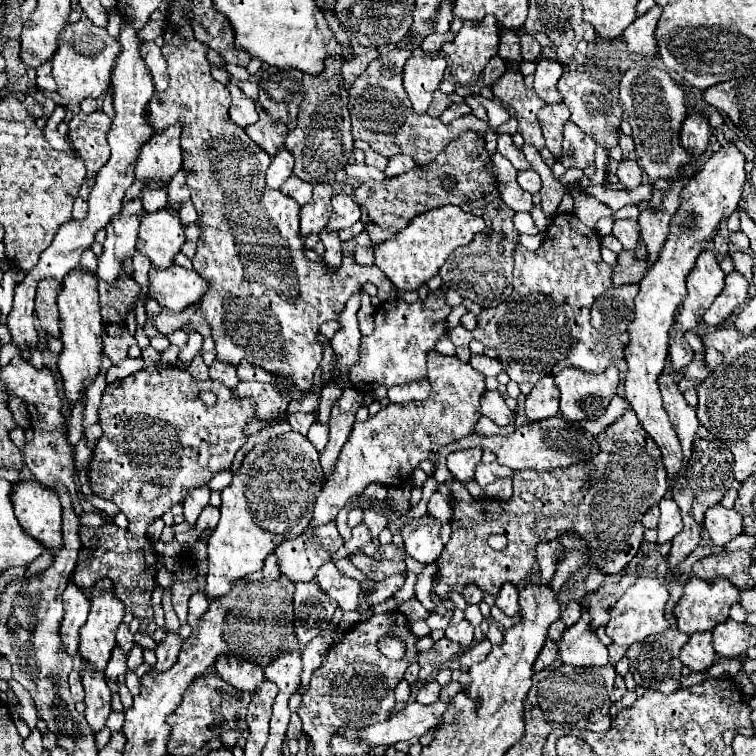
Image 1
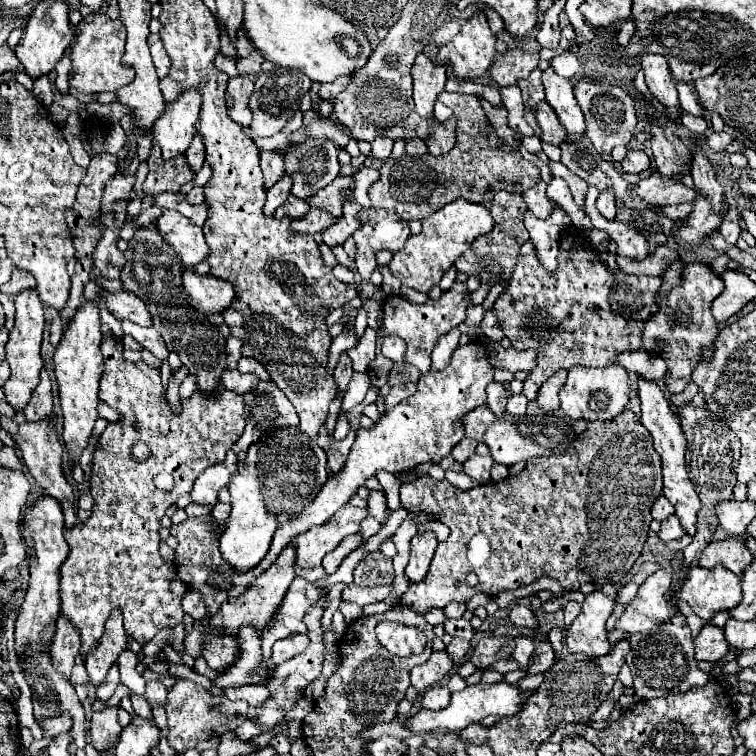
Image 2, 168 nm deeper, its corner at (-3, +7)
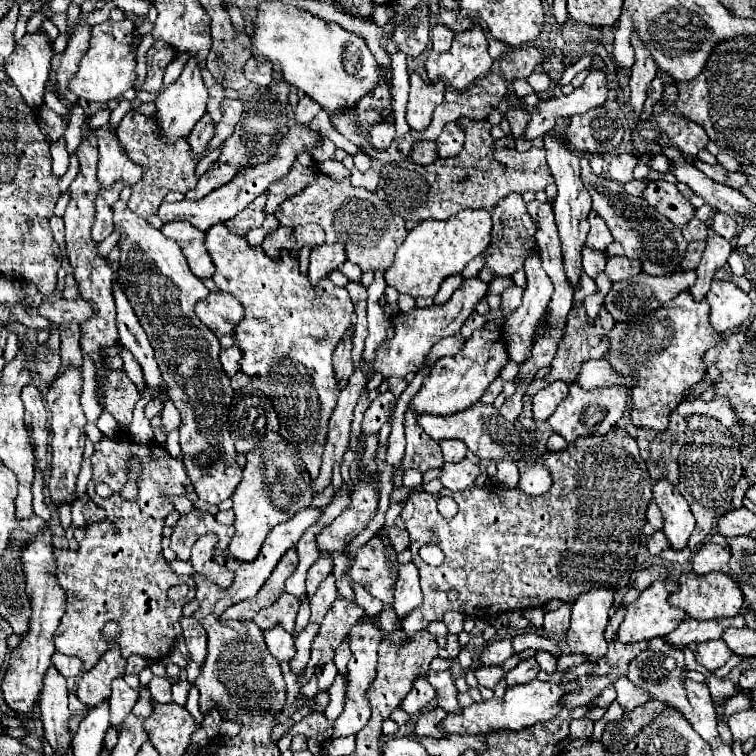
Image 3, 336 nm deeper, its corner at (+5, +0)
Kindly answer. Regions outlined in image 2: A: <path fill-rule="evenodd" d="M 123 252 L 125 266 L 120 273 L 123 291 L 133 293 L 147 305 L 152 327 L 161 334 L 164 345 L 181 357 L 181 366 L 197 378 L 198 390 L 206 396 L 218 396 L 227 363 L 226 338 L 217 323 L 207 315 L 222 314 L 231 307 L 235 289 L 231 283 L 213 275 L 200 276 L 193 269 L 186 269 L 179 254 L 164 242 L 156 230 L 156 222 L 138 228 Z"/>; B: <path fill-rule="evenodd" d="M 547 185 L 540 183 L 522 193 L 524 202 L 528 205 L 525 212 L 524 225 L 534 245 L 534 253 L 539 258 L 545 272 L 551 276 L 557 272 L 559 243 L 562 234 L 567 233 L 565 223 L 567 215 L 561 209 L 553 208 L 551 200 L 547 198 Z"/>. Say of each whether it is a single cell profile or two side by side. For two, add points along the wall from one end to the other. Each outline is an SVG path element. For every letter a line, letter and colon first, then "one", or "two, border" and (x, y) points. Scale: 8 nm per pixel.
A: two, border (187, 269), (181, 275), (181, 282), (187, 295), (187, 301), (195, 309), (206, 315)
B: two, border (528, 212), (538, 218), (546, 218), (553, 212)

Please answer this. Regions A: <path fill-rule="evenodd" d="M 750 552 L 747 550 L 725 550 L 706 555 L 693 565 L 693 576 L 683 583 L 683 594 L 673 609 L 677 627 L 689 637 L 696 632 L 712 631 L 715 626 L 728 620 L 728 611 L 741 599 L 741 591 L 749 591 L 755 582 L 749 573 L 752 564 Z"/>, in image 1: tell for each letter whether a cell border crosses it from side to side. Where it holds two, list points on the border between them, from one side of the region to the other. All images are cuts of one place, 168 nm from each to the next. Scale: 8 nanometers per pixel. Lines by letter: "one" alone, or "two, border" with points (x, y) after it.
A: two, border (693, 575), (707, 580), (720, 576), (725, 577), (740, 591)

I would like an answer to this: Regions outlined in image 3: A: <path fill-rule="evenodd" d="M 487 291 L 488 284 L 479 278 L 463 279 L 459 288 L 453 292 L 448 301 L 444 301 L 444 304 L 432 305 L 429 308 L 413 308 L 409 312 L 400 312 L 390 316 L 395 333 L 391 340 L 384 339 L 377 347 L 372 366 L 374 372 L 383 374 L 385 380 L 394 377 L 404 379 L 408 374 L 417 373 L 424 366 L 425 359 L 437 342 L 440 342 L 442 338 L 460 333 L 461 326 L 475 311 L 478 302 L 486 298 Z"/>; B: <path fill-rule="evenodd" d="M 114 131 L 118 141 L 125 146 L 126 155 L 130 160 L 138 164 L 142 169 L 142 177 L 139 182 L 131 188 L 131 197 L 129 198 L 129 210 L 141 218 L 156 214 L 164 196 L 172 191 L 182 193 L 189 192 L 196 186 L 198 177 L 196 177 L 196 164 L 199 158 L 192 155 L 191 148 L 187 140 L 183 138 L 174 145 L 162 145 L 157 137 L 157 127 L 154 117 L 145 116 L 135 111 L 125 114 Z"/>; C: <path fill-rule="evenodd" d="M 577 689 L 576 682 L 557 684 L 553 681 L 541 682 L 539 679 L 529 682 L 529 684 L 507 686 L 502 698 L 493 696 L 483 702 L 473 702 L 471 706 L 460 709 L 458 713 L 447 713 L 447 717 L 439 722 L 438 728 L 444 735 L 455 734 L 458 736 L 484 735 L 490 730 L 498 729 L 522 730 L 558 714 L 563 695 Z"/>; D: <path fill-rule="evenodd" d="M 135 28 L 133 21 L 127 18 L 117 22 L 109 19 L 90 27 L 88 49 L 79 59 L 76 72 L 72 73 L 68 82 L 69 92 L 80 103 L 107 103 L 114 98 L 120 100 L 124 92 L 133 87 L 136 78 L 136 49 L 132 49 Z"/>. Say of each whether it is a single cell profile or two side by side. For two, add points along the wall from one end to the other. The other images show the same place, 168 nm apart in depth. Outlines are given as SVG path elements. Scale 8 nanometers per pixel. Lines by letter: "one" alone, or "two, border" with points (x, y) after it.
A: one
B: one
C: one
D: one

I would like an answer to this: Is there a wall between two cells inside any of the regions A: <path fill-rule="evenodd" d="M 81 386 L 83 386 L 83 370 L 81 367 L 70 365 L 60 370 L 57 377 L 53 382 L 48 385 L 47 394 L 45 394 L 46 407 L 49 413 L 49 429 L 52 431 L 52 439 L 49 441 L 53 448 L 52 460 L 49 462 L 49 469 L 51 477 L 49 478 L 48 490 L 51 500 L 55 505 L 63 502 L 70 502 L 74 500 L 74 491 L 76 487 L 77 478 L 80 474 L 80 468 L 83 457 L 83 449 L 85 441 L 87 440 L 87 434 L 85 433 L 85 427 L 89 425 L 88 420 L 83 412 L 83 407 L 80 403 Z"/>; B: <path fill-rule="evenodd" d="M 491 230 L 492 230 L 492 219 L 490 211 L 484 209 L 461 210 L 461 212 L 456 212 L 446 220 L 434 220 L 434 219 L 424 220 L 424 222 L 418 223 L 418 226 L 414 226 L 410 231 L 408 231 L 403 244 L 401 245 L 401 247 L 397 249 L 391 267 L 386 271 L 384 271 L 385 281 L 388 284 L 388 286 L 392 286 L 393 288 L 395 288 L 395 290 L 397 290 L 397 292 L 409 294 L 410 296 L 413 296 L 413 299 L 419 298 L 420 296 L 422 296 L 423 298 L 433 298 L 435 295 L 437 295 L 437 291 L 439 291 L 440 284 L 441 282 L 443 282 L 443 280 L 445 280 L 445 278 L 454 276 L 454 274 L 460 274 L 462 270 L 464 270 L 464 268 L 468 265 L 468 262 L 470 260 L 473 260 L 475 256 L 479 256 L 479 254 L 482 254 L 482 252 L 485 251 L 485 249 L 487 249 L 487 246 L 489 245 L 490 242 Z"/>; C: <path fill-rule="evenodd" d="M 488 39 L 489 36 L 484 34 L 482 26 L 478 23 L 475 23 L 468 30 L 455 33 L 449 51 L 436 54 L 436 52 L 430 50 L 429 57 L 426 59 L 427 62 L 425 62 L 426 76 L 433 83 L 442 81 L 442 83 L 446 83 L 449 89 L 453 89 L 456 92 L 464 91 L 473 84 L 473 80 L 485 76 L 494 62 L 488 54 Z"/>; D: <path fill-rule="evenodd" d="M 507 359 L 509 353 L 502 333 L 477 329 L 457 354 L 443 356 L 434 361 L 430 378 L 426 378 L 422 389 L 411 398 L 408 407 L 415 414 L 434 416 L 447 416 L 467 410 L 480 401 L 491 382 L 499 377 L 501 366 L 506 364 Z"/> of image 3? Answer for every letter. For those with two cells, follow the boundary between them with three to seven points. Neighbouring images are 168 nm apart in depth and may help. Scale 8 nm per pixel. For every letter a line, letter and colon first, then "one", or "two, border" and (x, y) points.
A: one
B: one
C: one
D: one

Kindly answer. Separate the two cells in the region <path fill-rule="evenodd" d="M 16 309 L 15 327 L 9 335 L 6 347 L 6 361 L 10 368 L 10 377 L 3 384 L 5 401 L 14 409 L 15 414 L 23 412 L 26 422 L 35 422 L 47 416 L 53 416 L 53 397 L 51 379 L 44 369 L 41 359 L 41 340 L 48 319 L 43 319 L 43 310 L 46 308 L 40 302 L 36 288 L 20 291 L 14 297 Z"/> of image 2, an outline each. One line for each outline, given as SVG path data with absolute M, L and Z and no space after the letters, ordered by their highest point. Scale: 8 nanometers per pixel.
M28 288L20 291L14 297L14 307L16 309L14 320L15 327L9 335L6 347L6 361L10 368L10 377L3 384L3 393L5 401L14 409L15 414L22 412L28 407L33 390L40 382L40 376L44 369L44 363L41 359L41 340L44 328L47 326L48 319L43 319L43 310L46 308L40 302L36 288Z
M43 371L40 376L40 382L33 390L28 407L22 412L25 415L26 422L35 422L44 419L47 416L53 416L53 397L52 387L49 375Z

